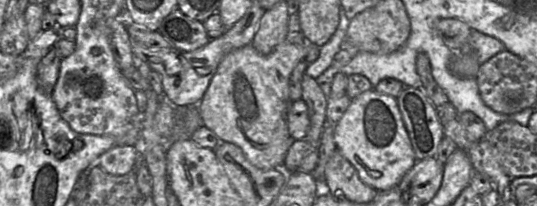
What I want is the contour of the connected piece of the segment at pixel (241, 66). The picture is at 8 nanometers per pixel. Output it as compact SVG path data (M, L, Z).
M287 40L268 55L260 54L252 44L228 53L219 63L215 75L198 103L203 125L212 130L222 142L240 147L247 160L262 170L282 168L287 152L294 139L288 129L288 114L292 100L289 95L289 83L294 67L309 51L309 46L298 46Z

